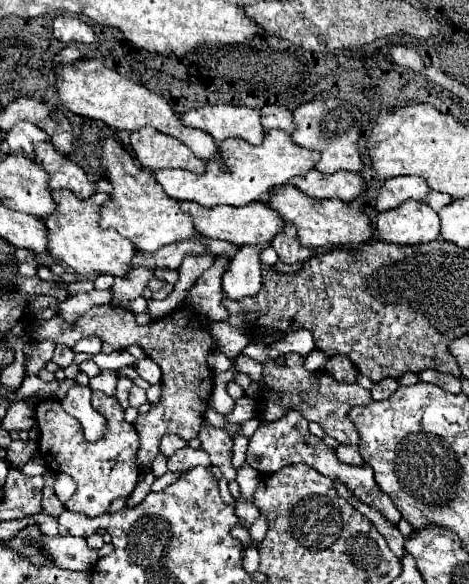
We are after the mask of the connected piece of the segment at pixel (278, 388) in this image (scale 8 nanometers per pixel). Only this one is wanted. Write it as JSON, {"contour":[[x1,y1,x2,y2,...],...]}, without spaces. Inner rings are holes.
{"contour":[[285,353,277,359,263,363,263,377,261,377,261,393,259,401,259,421,271,423,285,417,287,411,299,411,307,421,317,421,327,435,335,437,339,443,357,443,359,435,355,425,349,419,349,411,355,405,369,405,373,401,371,391,363,389,357,383,339,383,325,371,309,373,303,365,303,355,299,353]]}

